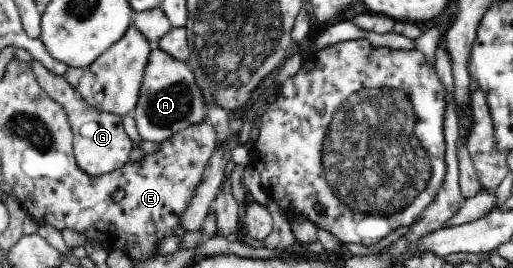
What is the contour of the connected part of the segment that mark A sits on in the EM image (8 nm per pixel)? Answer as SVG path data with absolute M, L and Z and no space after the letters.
M157 48L149 54L135 107L135 122L141 140L161 143L191 125L203 122L207 108L195 84L193 72L186 62Z

